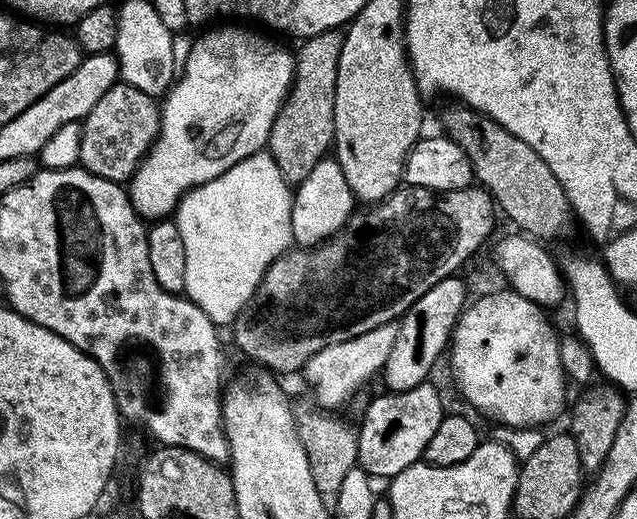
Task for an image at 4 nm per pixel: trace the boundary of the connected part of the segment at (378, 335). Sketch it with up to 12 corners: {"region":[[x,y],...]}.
{"region":[[397,323],[324,346],[304,377],[338,410],[388,362]]}

